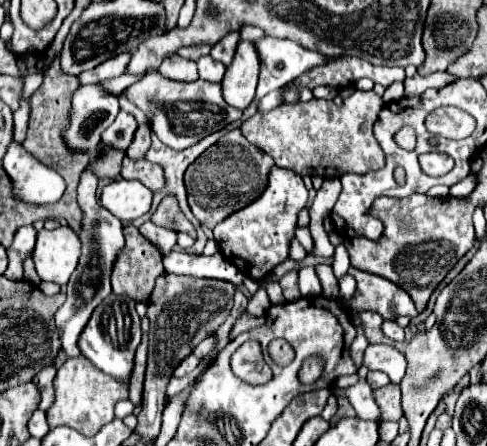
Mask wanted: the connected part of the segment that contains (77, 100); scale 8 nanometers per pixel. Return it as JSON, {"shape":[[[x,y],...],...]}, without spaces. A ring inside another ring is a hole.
{"shape":[[[99,83],[81,85],[73,95],[71,127],[65,131],[65,143],[71,149],[95,151],[101,133],[119,113],[117,95],[107,93]]]}

